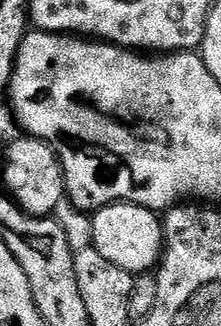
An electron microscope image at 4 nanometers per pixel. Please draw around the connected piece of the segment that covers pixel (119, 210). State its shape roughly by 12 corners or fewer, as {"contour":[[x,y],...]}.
{"contour":[[136,203],[104,204],[90,243],[133,273],[157,266],[162,219]]}

